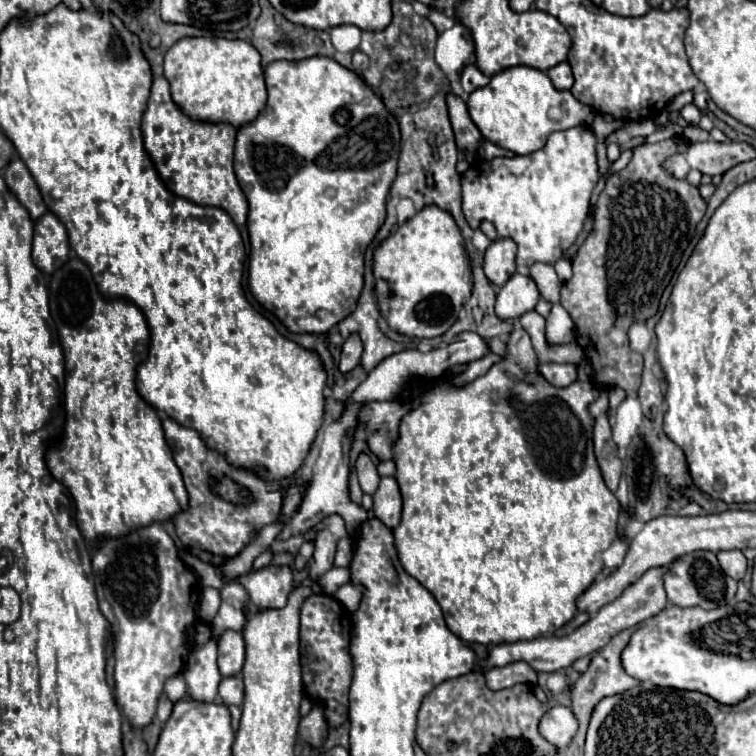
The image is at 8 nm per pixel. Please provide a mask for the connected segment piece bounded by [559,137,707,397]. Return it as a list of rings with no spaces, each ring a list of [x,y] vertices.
[[[685,137],[643,145],[635,149],[625,169],[607,179],[595,207],[593,229],[571,259],[573,277],[561,285],[559,303],[575,321],[577,343],[593,363],[595,383],[621,387],[627,397],[637,397],[643,369],[643,355],[631,351],[627,329],[633,321],[645,321],[657,313],[663,289],[707,209],[697,187],[675,179],[663,167],[665,159],[685,147]]]

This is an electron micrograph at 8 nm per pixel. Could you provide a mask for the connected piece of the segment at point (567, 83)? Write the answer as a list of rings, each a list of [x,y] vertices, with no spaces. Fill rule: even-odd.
[[[567,61],[557,63],[555,67],[551,67],[551,69],[547,71],[547,75],[551,77],[551,81],[553,81],[553,85],[555,85],[557,89],[569,89],[569,87],[573,85],[571,67],[569,67],[569,63],[567,63]]]

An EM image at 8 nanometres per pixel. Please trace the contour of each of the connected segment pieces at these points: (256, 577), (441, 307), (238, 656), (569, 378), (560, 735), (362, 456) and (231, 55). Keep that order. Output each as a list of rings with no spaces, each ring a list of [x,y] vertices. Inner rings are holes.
[[[269,565],[261,571],[251,571],[247,575],[235,577],[235,583],[241,583],[247,589],[251,603],[257,609],[283,607],[289,593],[293,591],[293,569],[289,565]]]
[[[427,205],[401,223],[373,251],[373,275],[379,311],[397,333],[439,337],[455,321],[463,299],[471,295],[473,275],[455,219],[437,205]]]
[[[227,629],[221,637],[219,637],[219,671],[223,673],[223,677],[229,675],[239,675],[241,667],[245,661],[245,643],[241,633]]]
[[[539,363],[539,373],[555,387],[567,387],[577,381],[577,365],[573,363]]]
[[[551,707],[539,721],[539,733],[557,747],[567,747],[575,729],[575,717],[569,707]]]
[[[359,453],[357,461],[355,461],[355,469],[357,469],[363,493],[373,495],[375,489],[377,489],[377,485],[379,485],[379,475],[377,475],[373,459],[367,453]]]
[[[183,37],[165,53],[165,77],[171,85],[171,97],[191,119],[219,123],[227,121],[235,127],[241,127],[253,121],[259,111],[265,107],[267,91],[261,67],[259,51],[243,39],[225,39],[225,37]]]

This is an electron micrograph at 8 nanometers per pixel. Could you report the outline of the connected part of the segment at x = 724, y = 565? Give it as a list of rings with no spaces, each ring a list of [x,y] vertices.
[[[719,551],[717,553],[717,559],[719,559],[719,565],[721,569],[733,577],[735,581],[741,581],[745,577],[745,571],[747,571],[747,559],[741,551]]]

